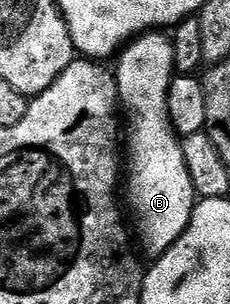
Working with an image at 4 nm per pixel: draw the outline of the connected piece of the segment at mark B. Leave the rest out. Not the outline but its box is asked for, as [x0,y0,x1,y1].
[115,33,198,261]

